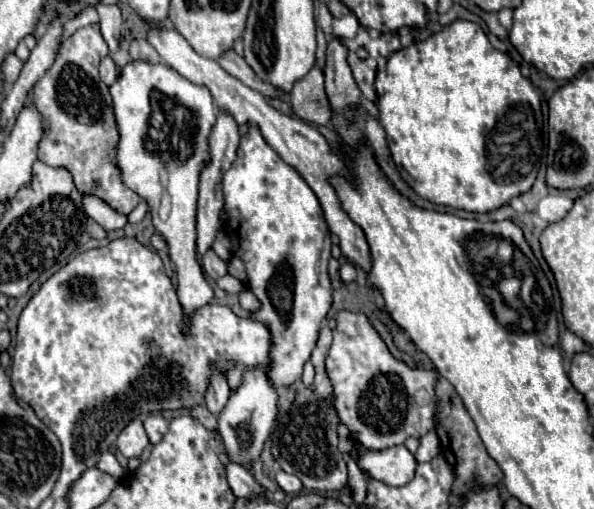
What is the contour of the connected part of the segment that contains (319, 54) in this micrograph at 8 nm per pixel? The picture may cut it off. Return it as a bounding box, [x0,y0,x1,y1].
[316,27,327,70]

